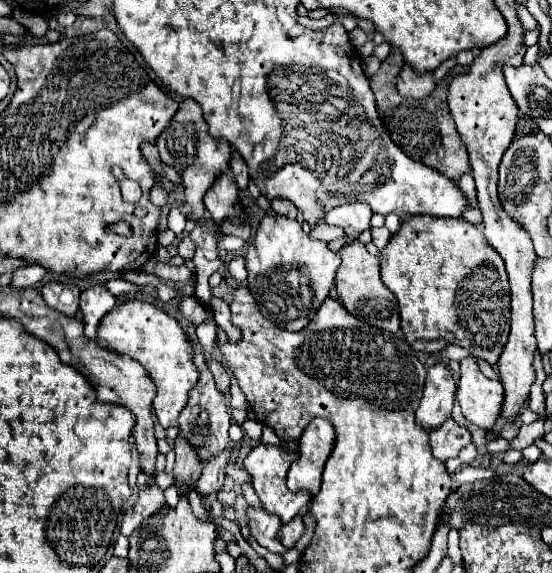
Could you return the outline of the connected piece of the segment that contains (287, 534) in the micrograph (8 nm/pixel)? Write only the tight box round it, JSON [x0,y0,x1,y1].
[278,516,304,548]

